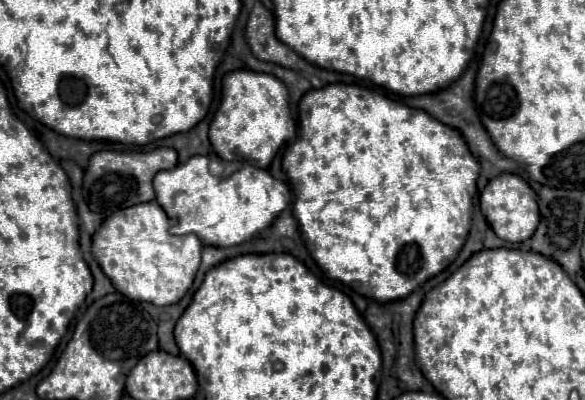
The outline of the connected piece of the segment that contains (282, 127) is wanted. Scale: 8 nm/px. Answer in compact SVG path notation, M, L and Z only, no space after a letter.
M253 70L225 74L221 104L209 126L211 148L221 160L245 158L259 168L269 168L277 150L295 136L297 128L289 112L287 88L279 78Z

